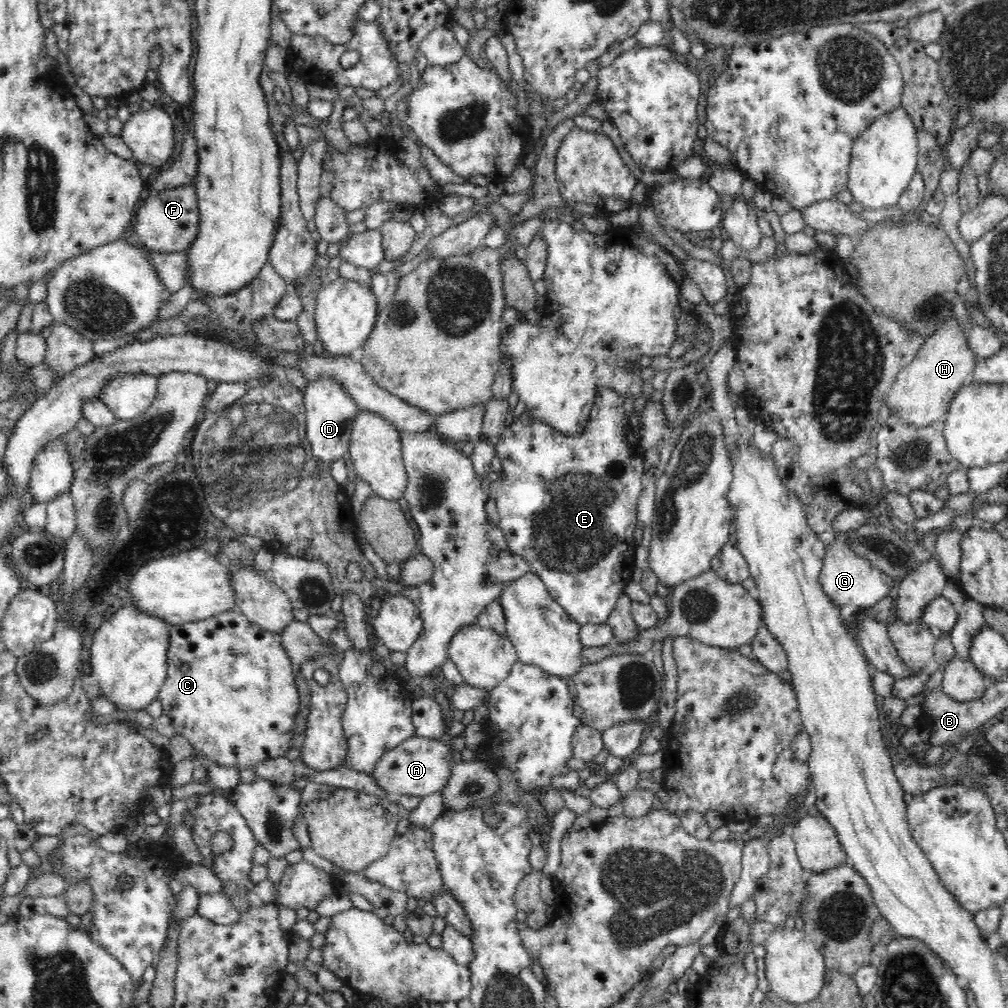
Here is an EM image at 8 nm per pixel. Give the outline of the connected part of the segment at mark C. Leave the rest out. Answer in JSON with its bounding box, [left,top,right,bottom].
[157,609,299,770]

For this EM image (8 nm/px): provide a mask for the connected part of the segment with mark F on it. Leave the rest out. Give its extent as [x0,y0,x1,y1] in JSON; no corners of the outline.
[135,183,199,252]

